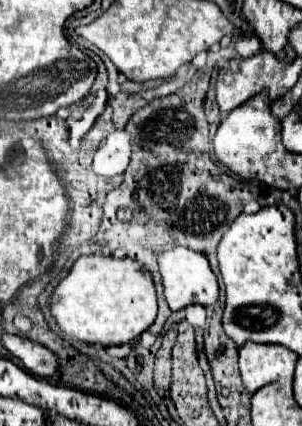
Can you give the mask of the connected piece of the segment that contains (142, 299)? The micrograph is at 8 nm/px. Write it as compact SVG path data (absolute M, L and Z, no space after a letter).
M102 254L80 256L70 274L60 280L52 294L52 314L60 330L86 344L128 344L148 330L156 318L156 288L150 272L132 258Z

